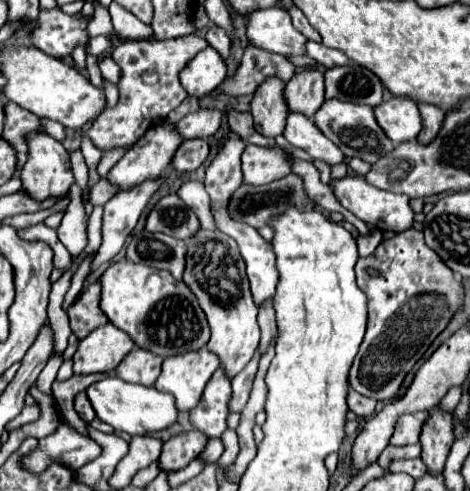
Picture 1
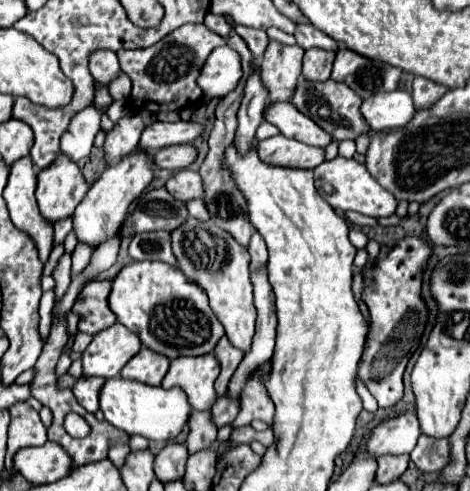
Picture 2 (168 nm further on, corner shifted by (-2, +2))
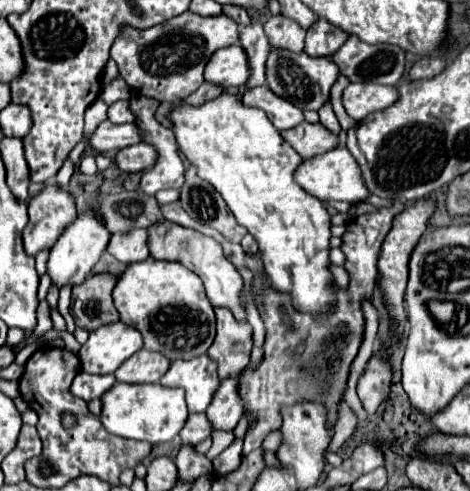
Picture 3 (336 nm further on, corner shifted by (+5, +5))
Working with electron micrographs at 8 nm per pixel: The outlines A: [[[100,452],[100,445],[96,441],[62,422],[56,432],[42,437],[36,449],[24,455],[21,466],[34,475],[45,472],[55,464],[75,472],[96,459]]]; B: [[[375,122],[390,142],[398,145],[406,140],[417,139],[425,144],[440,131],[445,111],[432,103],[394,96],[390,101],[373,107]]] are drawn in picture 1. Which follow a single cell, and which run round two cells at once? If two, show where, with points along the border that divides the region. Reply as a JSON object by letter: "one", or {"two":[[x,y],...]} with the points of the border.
{"A":"one","B":{"two":[[416,102],[421,124],[417,138]]}}

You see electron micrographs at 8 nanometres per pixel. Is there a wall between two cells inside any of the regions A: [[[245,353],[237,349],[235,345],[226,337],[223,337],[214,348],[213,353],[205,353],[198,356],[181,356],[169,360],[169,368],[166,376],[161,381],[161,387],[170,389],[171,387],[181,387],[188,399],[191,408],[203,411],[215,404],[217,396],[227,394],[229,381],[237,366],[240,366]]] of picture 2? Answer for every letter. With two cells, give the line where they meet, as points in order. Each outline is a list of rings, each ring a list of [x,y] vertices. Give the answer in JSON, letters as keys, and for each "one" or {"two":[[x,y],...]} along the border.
{"A":{"two":[[213,353],[220,367],[214,382],[214,391],[217,395]]}}

